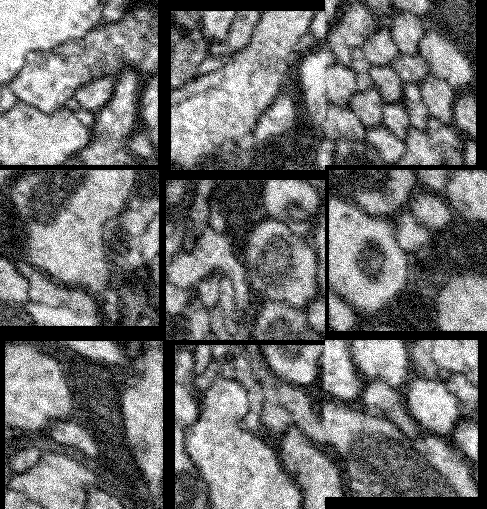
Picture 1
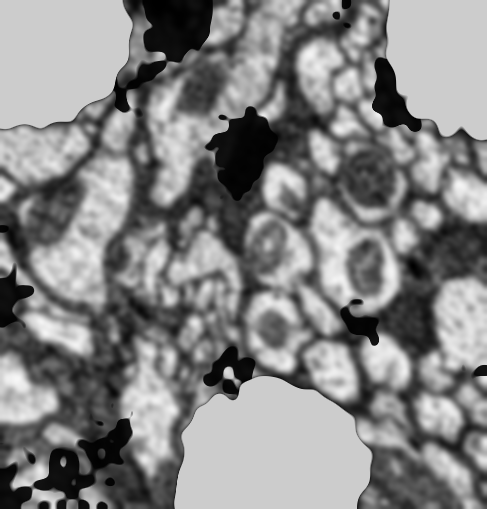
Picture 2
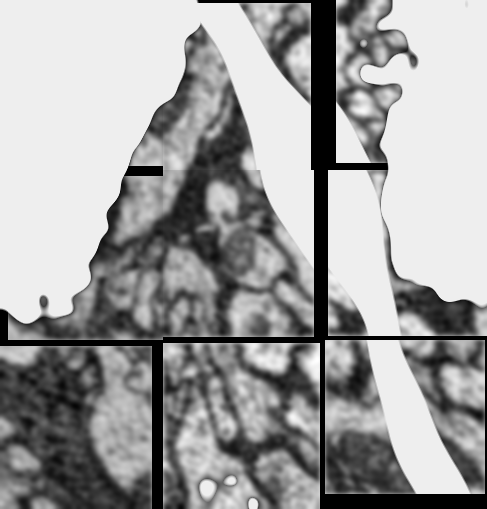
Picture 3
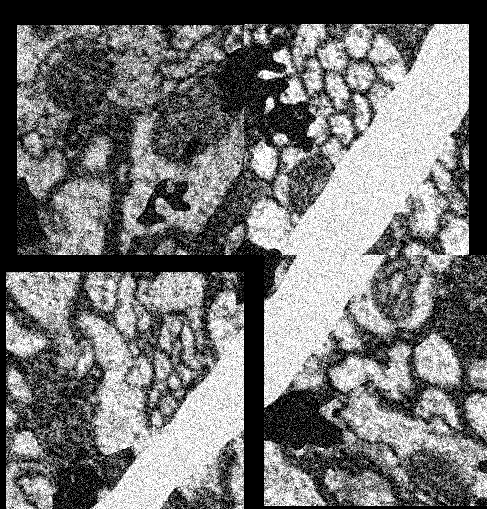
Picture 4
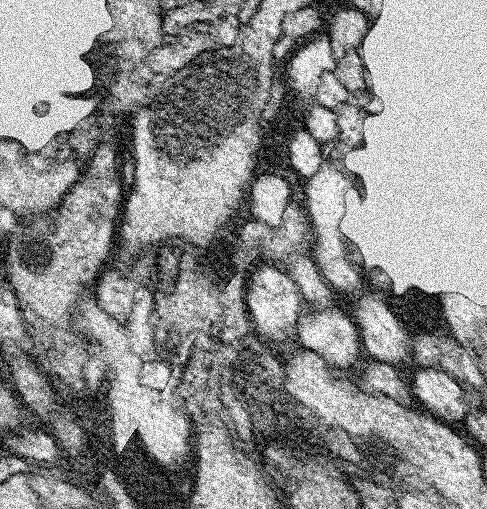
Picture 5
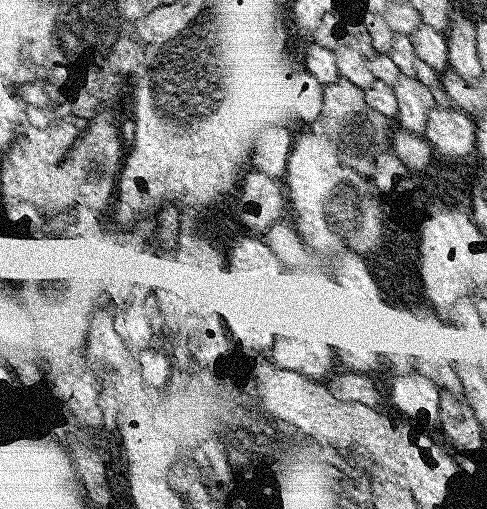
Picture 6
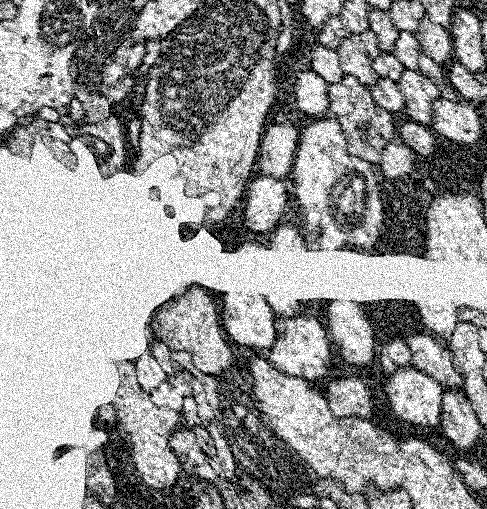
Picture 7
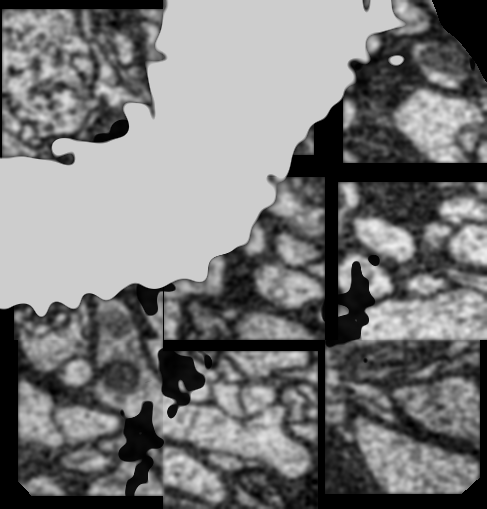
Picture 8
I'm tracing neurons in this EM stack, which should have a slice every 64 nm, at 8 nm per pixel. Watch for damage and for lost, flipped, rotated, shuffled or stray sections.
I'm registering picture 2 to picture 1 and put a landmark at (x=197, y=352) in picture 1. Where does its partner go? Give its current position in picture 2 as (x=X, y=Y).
(x=184, y=347)

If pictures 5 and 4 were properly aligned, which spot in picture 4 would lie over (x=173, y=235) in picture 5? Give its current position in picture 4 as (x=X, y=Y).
(x=164, y=238)

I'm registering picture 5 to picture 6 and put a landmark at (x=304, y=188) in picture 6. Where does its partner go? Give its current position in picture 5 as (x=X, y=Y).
(x=321, y=213)

